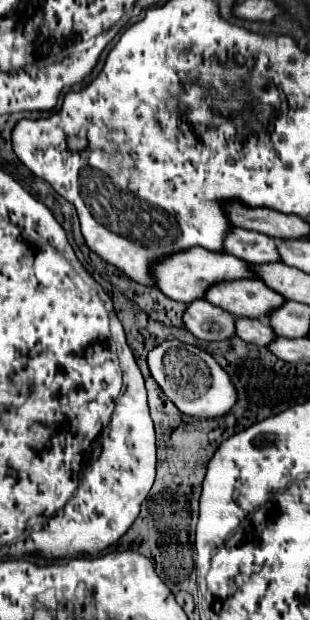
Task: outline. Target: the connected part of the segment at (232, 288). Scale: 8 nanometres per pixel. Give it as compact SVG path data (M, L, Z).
M255 279L219 281L205 291L203 299L225 309L235 317L257 319L263 319L269 309L275 309L277 305L281 305L281 301L285 301L279 293Z

